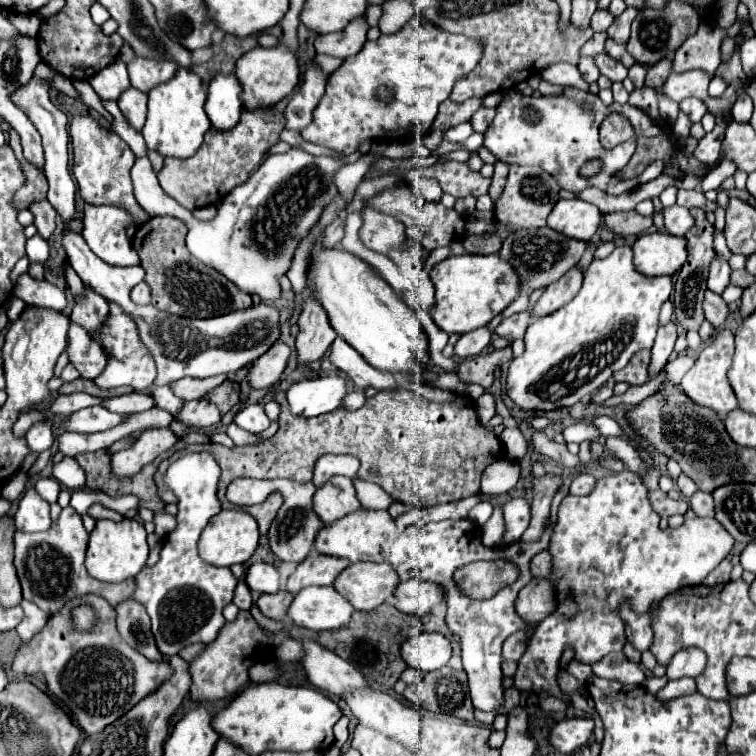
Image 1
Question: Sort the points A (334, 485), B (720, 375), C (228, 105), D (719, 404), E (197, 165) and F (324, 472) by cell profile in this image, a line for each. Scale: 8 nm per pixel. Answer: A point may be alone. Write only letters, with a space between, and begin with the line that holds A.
A
B D
C
E
F

